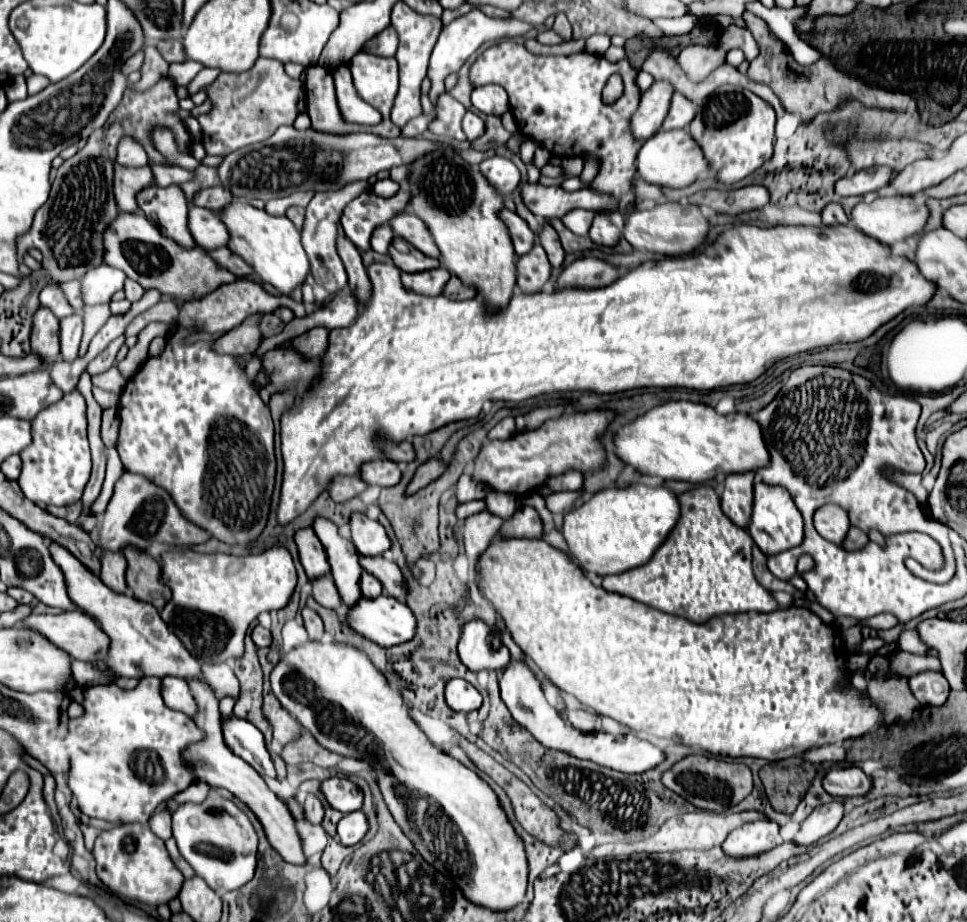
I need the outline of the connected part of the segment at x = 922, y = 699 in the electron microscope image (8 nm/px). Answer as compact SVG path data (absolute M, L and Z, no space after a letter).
M926 670L926 672L920 672L910 678L910 690L920 704L940 706L946 702L950 686L942 672Z

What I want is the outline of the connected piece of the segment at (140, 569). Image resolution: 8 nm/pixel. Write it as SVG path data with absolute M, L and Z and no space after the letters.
M126 548L124 556L128 560L126 582L132 588L134 596L150 602L158 610L164 608L164 604L172 598L172 592L166 584L162 584L160 564L152 556L136 552L132 548Z

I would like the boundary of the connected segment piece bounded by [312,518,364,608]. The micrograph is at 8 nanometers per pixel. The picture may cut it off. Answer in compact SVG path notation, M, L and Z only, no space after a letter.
M316 518L312 528L328 554L332 576L342 602L348 608L354 608L362 600L362 590L358 590L358 578L364 572L358 562L358 552L354 550L354 544L350 540L344 540L338 534L336 524L332 524L330 520Z

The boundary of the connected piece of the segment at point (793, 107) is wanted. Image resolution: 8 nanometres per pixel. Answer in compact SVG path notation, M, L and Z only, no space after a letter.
M750 12L744 14L744 20L748 24L748 30L754 34L754 38L760 44L760 56L750 62L750 68L746 76L754 82L762 82L774 90L774 94L780 98L786 112L798 114L802 124L810 124L818 114L822 112L834 112L838 106L842 106L848 100L858 100L868 108L880 108L880 110L892 110L892 112L904 112L910 104L910 96L898 94L898 92L886 92L880 88L868 88L856 78L850 78L834 68L834 64L826 58L820 58L814 66L798 66L792 54L788 56L786 46L782 42L776 42L768 36L768 26L760 18L752 16Z

